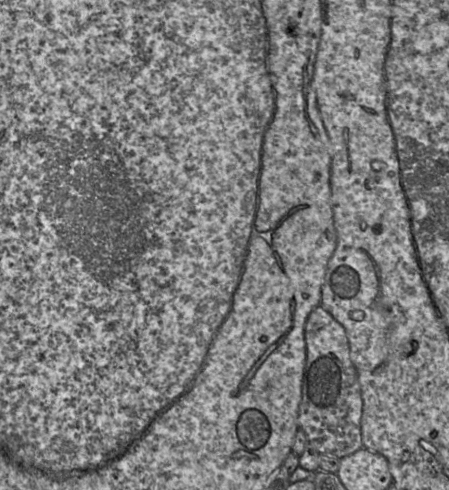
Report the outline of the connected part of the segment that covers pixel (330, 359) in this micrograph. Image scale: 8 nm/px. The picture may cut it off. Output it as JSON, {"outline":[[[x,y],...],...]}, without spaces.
{"outline":[[[322,306],[309,315],[304,337],[306,364],[302,381],[298,426],[319,453],[341,459],[364,448],[361,436],[363,400],[356,369],[350,358],[347,334]]]}

